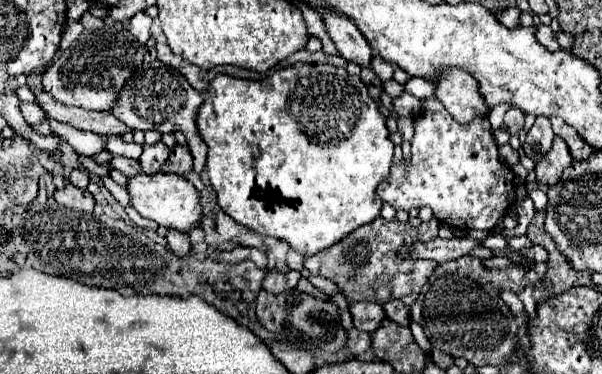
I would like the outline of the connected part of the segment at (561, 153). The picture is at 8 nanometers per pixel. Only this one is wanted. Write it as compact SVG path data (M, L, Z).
M556 137L552 151L548 151L548 155L544 155L544 159L536 163L536 183L544 187L556 185L560 181L562 171L570 167L570 163L572 163L572 157L566 143L560 137Z

